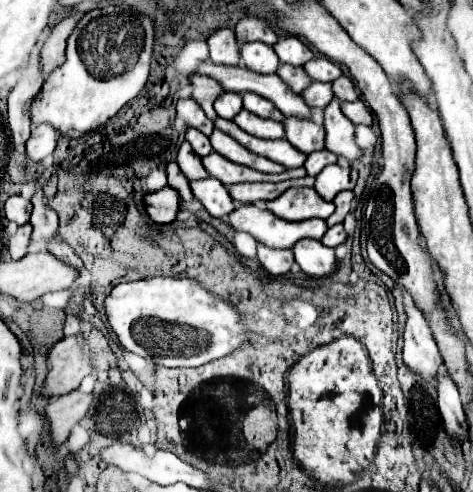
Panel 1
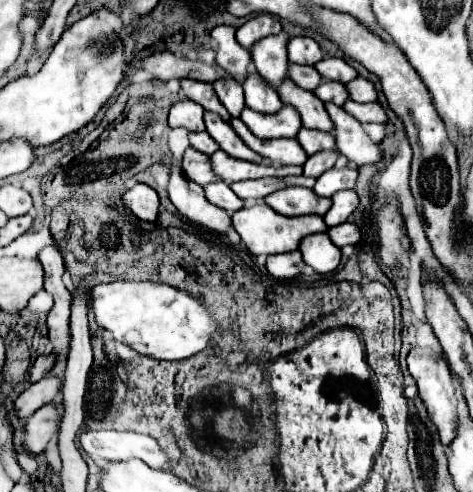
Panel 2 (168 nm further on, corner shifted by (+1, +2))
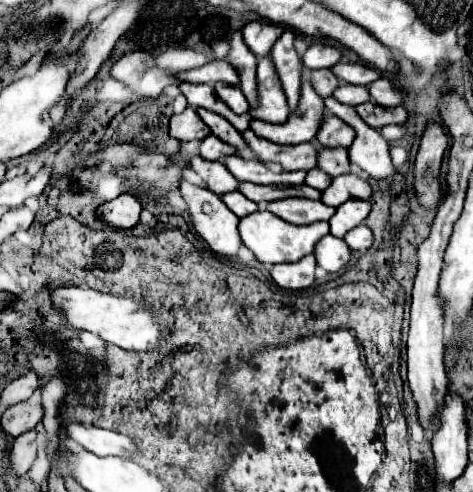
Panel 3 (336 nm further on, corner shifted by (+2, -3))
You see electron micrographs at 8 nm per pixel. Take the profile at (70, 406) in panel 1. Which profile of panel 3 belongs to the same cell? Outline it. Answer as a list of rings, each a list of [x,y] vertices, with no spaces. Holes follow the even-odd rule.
[[[30,430],[30,432],[24,432],[22,436],[18,436],[12,442],[12,448],[8,452],[8,470],[14,476],[26,474],[30,470],[32,462],[36,460],[36,450],[38,450],[36,430]]]

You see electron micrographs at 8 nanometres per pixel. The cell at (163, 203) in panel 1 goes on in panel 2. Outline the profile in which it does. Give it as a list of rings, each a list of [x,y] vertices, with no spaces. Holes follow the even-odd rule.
[[[137,183],[133,189],[129,189],[125,195],[123,195],[123,201],[125,201],[125,207],[129,207],[133,211],[135,217],[143,219],[143,221],[149,221],[149,223],[155,223],[157,217],[159,217],[159,195],[155,189],[151,189],[149,185],[143,185],[143,183]]]

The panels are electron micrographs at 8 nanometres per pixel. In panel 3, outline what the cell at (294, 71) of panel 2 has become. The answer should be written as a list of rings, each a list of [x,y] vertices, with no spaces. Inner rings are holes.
[[[312,70],[310,80],[322,98],[332,96],[332,92],[340,86],[340,78],[332,74],[332,70]]]

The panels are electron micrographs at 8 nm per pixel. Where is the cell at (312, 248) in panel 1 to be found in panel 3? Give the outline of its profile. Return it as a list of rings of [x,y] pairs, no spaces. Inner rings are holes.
[[[328,234],[328,236],[324,236],[324,238],[316,244],[314,256],[316,256],[318,266],[322,266],[324,270],[328,270],[328,272],[338,272],[340,268],[344,268],[344,266],[350,262],[352,250],[346,246],[344,240],[340,240],[340,238]]]

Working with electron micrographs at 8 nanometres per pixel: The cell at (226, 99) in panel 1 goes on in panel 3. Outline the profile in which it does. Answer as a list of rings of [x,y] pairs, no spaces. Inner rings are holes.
[[[218,82],[218,84],[216,84],[216,92],[218,92],[218,96],[220,96],[228,106],[230,106],[232,112],[236,112],[236,114],[244,114],[244,112],[250,110],[248,100],[244,98],[242,90],[238,90],[238,86]]]

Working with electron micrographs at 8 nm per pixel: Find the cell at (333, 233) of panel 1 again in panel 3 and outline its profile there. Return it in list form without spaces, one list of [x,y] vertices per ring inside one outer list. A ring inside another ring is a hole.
[[[360,224],[356,226],[354,230],[350,230],[350,234],[344,236],[344,242],[354,250],[354,252],[366,252],[372,242],[374,242],[374,236],[372,236],[372,230],[366,226],[366,224]]]

